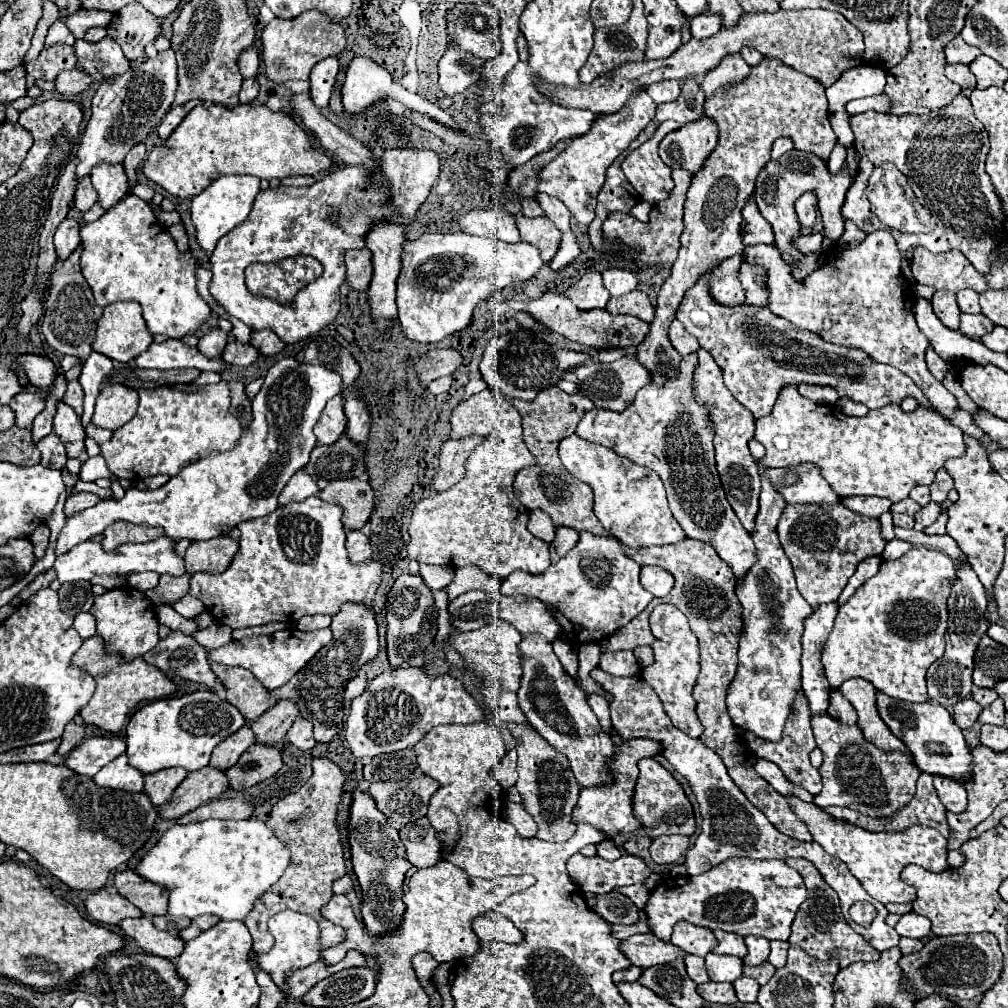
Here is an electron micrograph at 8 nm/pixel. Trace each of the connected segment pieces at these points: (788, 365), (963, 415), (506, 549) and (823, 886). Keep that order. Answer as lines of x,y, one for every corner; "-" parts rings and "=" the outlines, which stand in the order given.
712,270
704,272
684,294
676,316
700,342
700,346
712,354
724,372
724,384
734,394
734,398
740,400
740,404
754,412
754,418
766,416
772,410
780,390
788,384
832,386
840,398
850,398
872,410
884,408
886,404
900,404
908,396
912,396
918,406
932,408
932,402
912,382
912,378
894,366
874,362
860,348
830,344
814,332
792,326
788,320
772,314
764,306
752,306
746,302
726,306
716,302
708,292
710,274
=
958,408
958,410
954,410
952,418
948,418
948,420
950,420
950,424
956,424
966,436
972,436
976,440
984,440
984,432
980,428
976,428
976,424
972,422
972,414
970,412
=
510,396
508,400
500,400
500,416
492,420
492,432
466,460
466,478
454,488
424,498
414,506
408,526
408,558
452,568
474,564
500,580
514,570
542,574
550,566
550,544
526,530
530,512
512,492
514,476
522,468
536,466
536,458
522,442
520,414
510,400
=
788,858
786,864
794,868
808,888
808,900
800,906
794,922
792,922
792,934
788,938
790,946
800,946
806,954
810,954
816,960
838,960
840,968
858,962
858,960
878,960
880,952
874,950
860,934
856,934
848,922
844,920
840,912
840,902
836,892
824,882
820,872
814,868
812,862
804,858

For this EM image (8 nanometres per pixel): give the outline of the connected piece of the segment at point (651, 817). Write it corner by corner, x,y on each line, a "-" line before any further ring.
642,758
638,762
638,768
640,768
640,774
632,796
632,814
642,824
644,834
648,838
658,838
662,834
682,834
682,836
694,834
696,818
682,784
654,758

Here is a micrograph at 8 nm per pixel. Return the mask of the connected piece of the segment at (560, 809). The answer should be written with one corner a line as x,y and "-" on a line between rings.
508,724
512,736
516,738
516,750
518,750
518,782
516,788
522,796
524,810
534,818
538,824
536,838
548,840
548,842
566,842
576,826
572,824
570,812
576,806
580,784
576,784
576,778
572,776
572,770
568,768
568,760
560,756
550,744
544,742
544,738
538,736
534,728

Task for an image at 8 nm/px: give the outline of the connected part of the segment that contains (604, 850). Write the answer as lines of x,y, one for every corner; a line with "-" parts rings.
606,838
596,845
597,855
608,861
614,861
618,859
622,854
620,850
616,848
614,842
608,839
611,838

